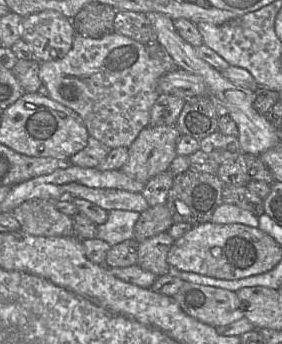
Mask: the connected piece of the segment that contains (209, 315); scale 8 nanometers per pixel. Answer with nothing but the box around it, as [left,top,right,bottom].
[173,281,245,328]

